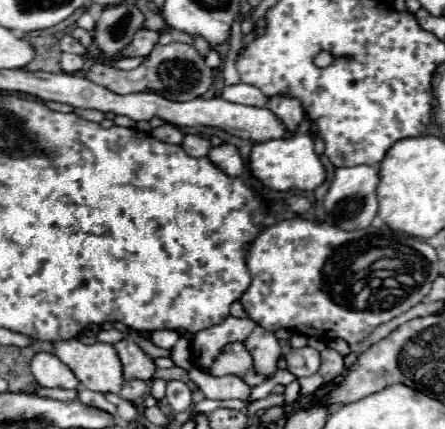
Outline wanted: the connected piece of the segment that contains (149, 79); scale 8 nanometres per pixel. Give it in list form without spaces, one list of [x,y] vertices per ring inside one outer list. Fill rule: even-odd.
[[[169,43],[169,45],[155,45],[147,61],[131,71],[121,71],[111,65],[93,63],[93,67],[87,73],[87,79],[107,87],[113,93],[127,95],[127,93],[139,93],[139,91],[155,91],[167,99],[173,101],[191,101],[207,93],[213,81],[213,71],[205,65],[205,59],[199,57],[199,53],[193,49],[193,45],[187,43]]]

